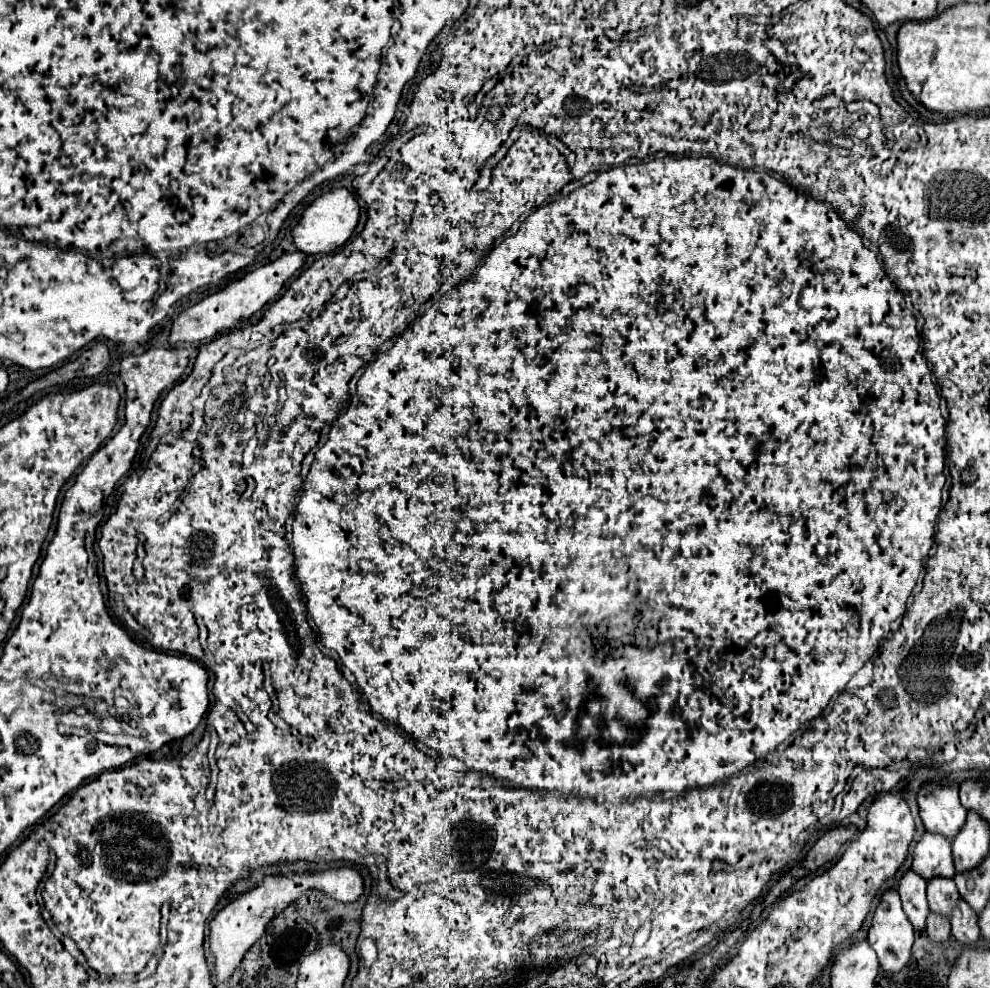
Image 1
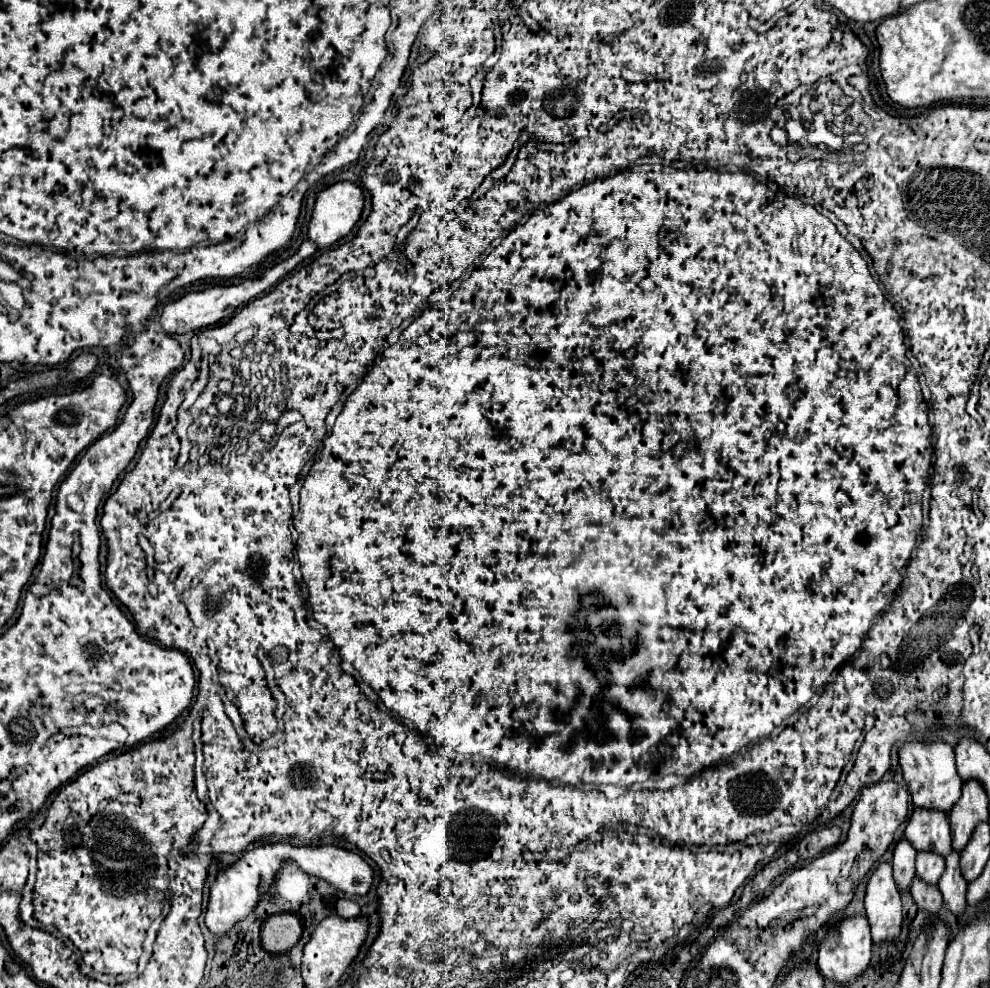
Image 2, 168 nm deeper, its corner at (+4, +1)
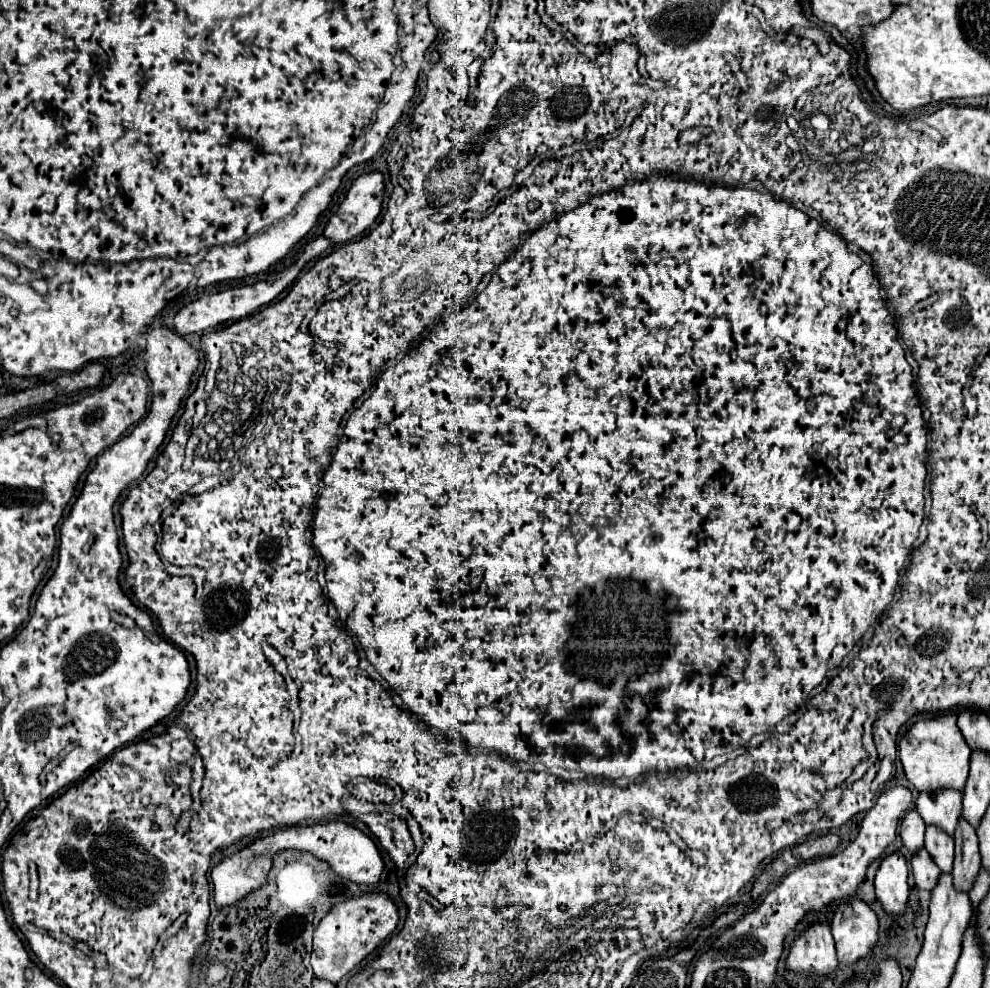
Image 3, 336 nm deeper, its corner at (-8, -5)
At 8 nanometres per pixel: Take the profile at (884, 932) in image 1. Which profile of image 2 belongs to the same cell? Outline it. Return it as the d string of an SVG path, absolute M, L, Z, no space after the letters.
M882 862L870 876L866 886L866 916L872 928L874 944L890 940L902 928L902 902L892 876L892 864Z

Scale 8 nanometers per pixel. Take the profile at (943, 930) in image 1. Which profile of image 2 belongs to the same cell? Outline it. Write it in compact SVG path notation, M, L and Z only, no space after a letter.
M914 876L912 884L910 884L910 894L914 898L914 902L918 904L920 910L926 910L930 914L938 914L942 908L942 894L936 886L926 884L924 880L920 880L918 876Z

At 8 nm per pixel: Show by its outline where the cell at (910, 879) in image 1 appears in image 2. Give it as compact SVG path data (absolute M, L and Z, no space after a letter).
M902 836L894 846L894 858L892 858L894 880L900 890L910 890L912 876L916 874L914 860L916 860L916 850L912 844L908 844L908 838Z

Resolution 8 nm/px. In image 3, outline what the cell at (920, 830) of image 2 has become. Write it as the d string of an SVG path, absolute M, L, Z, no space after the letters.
M936 790L932 794L920 794L916 800L916 812L926 826L940 826L950 838L954 838L960 812L962 794L958 790Z

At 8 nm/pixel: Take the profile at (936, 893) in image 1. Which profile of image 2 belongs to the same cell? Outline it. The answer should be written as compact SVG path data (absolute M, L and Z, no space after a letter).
M920 850L916 854L916 874L924 882L936 886L936 880L940 880L940 872L944 872L944 856L940 856L932 850L928 850L928 852Z

